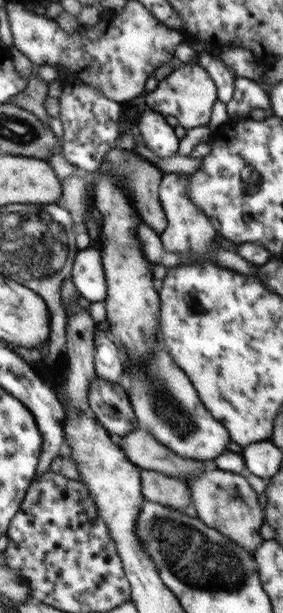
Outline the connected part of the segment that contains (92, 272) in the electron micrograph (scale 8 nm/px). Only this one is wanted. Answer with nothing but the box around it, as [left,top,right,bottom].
[72,246,107,303]

